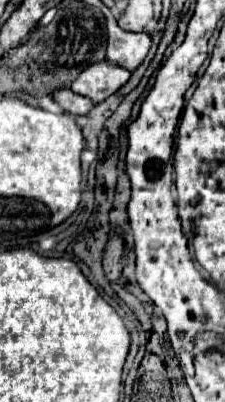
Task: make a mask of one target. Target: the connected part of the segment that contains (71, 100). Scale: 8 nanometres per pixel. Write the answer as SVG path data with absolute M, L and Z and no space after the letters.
M60 89L54 93L54 99L64 107L64 111L72 113L72 115L86 115L90 109L94 109L94 101L90 101L88 97L82 95L74 95L70 89Z

